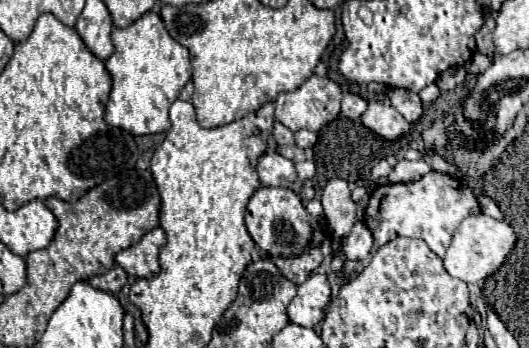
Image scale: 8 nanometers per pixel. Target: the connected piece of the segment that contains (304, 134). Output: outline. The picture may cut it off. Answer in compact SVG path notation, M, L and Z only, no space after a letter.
M298 130L296 132L296 146L300 148L312 148L316 142L316 134L310 130Z

